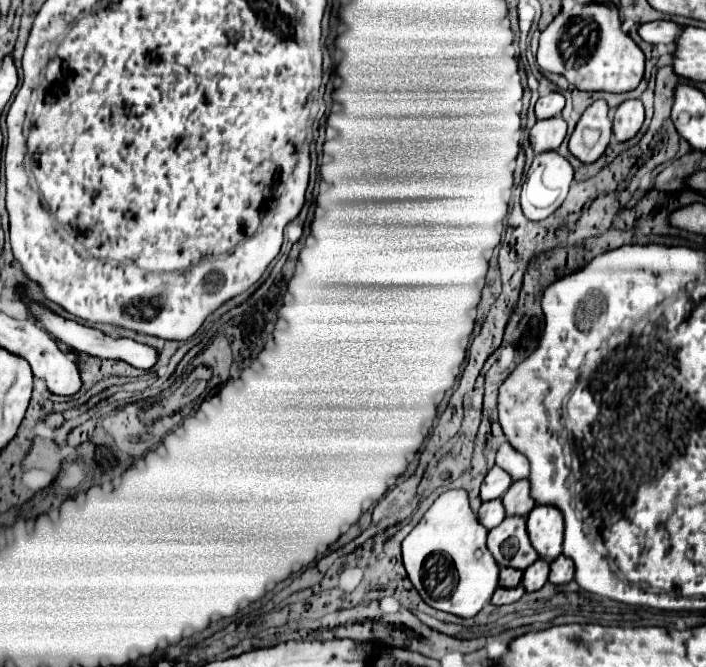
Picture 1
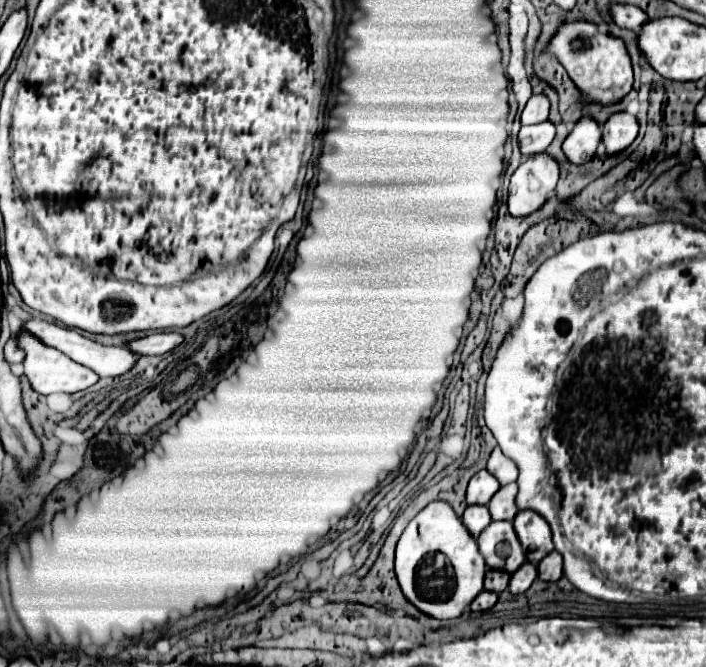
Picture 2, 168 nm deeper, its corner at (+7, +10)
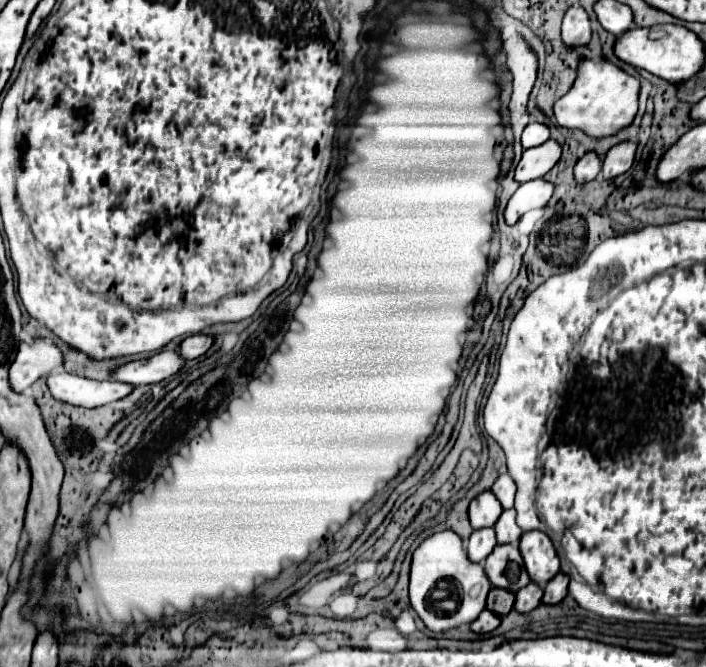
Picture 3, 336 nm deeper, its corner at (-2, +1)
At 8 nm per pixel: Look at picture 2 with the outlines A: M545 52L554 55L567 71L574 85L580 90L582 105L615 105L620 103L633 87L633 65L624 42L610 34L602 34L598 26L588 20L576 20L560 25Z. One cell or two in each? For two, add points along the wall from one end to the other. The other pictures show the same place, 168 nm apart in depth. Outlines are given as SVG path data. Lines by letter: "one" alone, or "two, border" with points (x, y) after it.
A: one

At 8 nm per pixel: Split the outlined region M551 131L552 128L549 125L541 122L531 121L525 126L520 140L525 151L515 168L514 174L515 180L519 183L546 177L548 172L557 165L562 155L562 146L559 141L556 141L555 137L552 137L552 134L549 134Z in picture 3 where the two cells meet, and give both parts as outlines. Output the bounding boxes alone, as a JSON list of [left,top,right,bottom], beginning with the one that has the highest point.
[[521,121,552,148],[515,137,562,183]]

